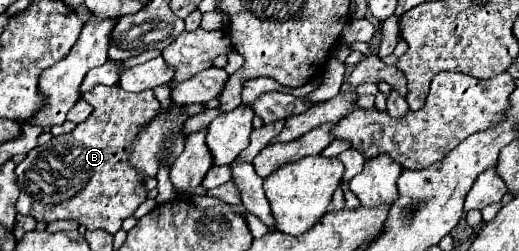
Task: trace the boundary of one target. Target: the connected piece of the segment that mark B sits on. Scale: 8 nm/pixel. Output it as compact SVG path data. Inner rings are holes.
M97 85L83 93L83 99L93 105L91 117L71 133L37 145L17 165L17 183L21 189L17 211L45 223L75 219L87 229L103 229L115 235L121 223L147 199L145 177L131 167L129 149L139 129L157 113L159 101L153 91L127 93L119 85Z

